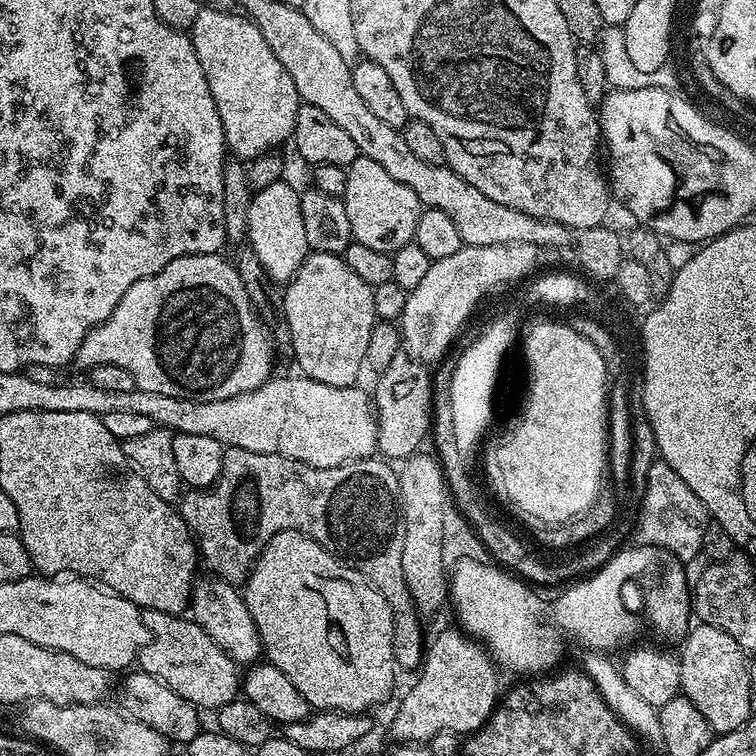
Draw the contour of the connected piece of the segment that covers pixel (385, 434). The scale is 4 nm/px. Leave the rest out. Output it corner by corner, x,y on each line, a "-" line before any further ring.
402,358
392,363
385,373
377,377
377,384
372,389
377,413
379,414
377,429
377,449
380,454
384,454
385,459
398,458
404,460
421,447
421,440
429,435
431,429
431,394
432,384
416,384
412,376
429,376
429,371
423,368
423,365
408,358

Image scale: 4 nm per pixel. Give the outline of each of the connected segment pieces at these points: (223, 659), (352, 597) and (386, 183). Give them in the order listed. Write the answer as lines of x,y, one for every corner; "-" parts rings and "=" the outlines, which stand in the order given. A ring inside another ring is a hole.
171,612
143,613
149,637
138,657
139,671
164,683
174,694
188,700
200,710
215,710
237,699
242,680
236,671
238,665
191,619
=
279,532
275,538
267,541
263,545
259,560
253,564
252,571
246,577
242,595
244,604
252,615
252,621
256,624
256,633
260,635
263,655
275,668
282,670
282,674
286,674
286,678
290,678
290,682
294,682
294,686
298,688
302,698
306,698
306,702
313,709
341,714
364,714
369,711
367,708
382,703
391,694
392,683
395,682
396,675
398,675
394,646
392,645
394,638
392,607
384,601
384,595
377,592
375,587
367,579
362,578
355,568
349,566
343,559
337,558
333,553
327,552
311,536
306,536
303,532
=
365,156
357,158
347,170
348,181
342,199
346,214
350,214
355,243
390,253
396,252
404,244
413,243
412,235
422,211
414,190
410,190
410,186
402,186
398,178
390,178
390,174
386,174
378,162

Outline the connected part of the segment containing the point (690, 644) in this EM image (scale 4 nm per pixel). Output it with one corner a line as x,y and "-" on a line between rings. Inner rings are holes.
697,623
683,637
684,649
678,653
680,666
679,691
697,707
712,727
713,733
733,732
742,727
753,715
752,712
752,676
748,673
746,654
738,650
738,642
730,634
722,634
709,624
-
714,668
714,672
710,672
-
698,682
698,684
696,684
-
728,692
730,704
724,706
724,694

